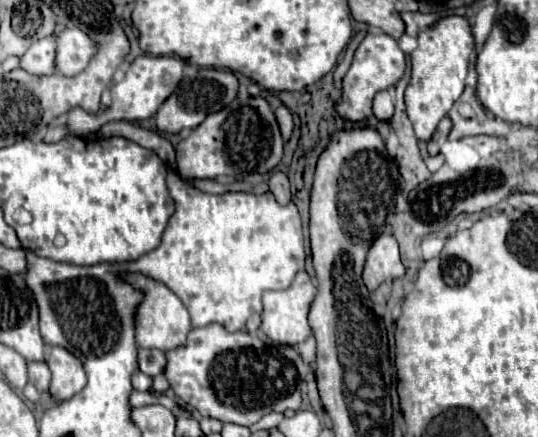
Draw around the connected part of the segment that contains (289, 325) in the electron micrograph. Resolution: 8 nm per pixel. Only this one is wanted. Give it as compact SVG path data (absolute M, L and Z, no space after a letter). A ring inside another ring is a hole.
M301 270L291 288L287 290L273 290L273 292L265 292L263 294L263 324L261 330L275 342L275 344L287 344L287 346L295 346L303 340L307 340L311 336L311 328L307 324L307 312L309 312L309 304L315 296L317 288L313 286L309 274L305 270Z

